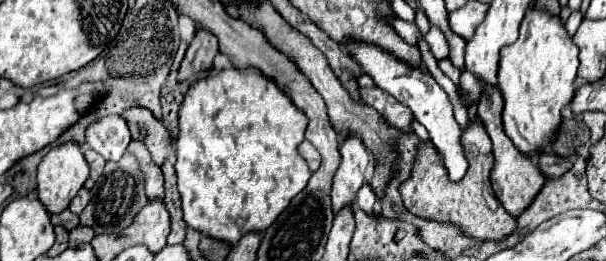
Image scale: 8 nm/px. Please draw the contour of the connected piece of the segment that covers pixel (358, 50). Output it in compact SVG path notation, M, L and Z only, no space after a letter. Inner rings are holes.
M347 40L345 46L347 46L349 54L357 60L357 64L361 66L361 70L365 74L369 74L381 90L389 92L395 100L399 100L401 104L405 104L413 112L413 116L427 128L427 132L431 136L431 142L437 146L437 150L441 150L441 154L445 158L443 162L447 164L449 178L451 180L463 178L463 174L467 172L467 158L463 154L463 146L459 144L461 128L459 128L459 124L453 118L453 106L451 106L447 94L433 80L433 76L427 74L427 68L423 68L423 66L419 70L409 68L405 62L395 60L395 56L391 56L385 50L381 50L377 46L371 46L371 44L361 44L361 42Z

